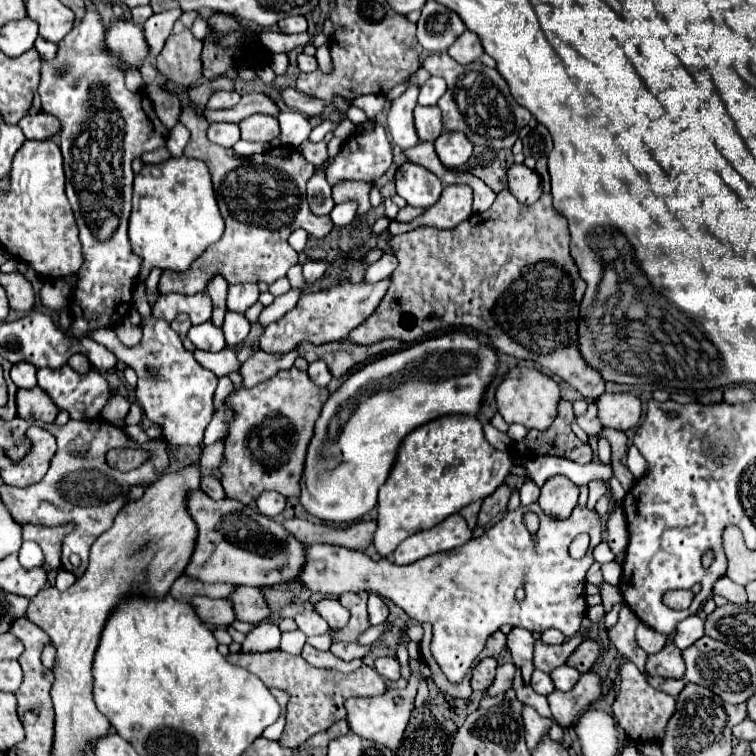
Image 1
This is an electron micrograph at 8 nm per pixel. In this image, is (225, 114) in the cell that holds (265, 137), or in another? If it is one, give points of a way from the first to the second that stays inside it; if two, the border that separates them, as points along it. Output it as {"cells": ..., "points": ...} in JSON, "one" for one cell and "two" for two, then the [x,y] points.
{"cells":"two","points":[[239,124],[241,123],[241,121],[243,121],[243,119],[246,119],[247,117],[259,113],[276,116]]}

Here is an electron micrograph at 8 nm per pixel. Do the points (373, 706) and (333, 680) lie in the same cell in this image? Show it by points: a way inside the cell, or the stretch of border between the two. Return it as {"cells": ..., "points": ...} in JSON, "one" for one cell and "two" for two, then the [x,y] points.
{"cells":"two","points":[[346,720],[346,709],[344,704],[347,699],[350,699],[351,697],[363,698],[384,695],[385,691],[390,686]]}

